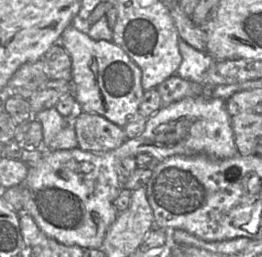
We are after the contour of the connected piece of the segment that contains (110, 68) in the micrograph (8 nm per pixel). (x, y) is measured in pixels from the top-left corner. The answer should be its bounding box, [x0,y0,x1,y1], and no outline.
[59,25,144,128]

